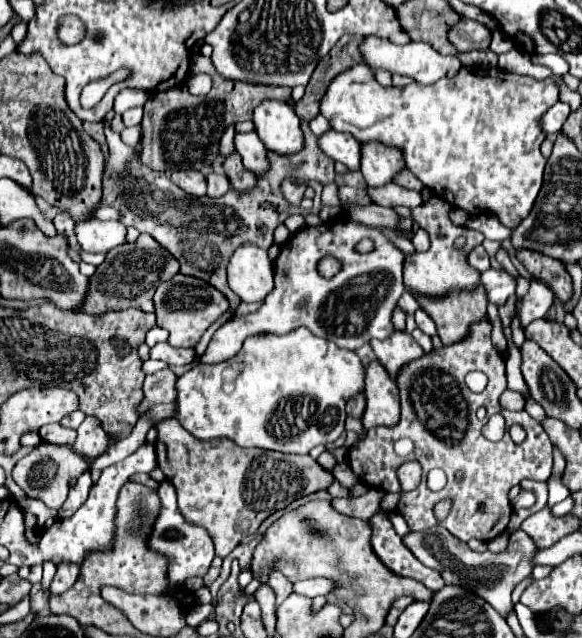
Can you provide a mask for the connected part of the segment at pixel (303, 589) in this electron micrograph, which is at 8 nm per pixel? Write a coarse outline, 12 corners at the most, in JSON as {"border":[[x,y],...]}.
{"border":[[311,578],[293,584],[293,592],[315,598],[327,596],[333,582]]}

